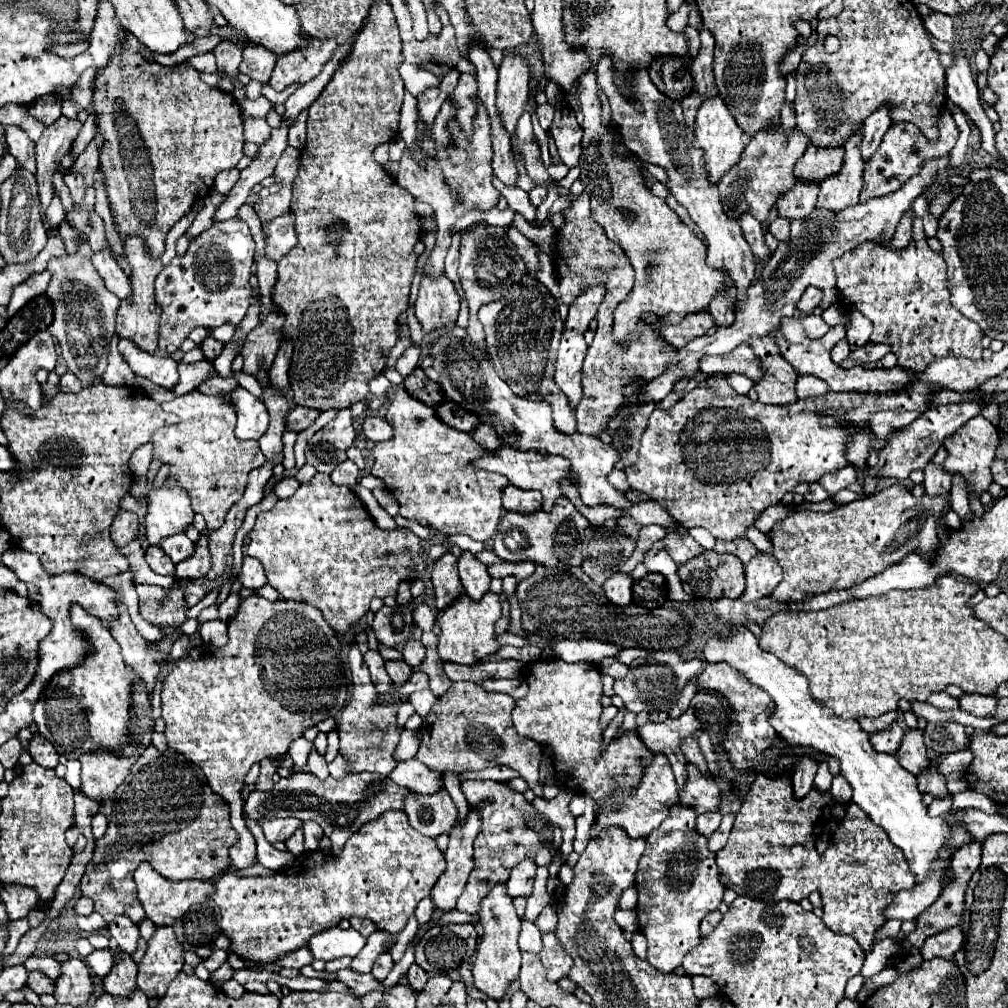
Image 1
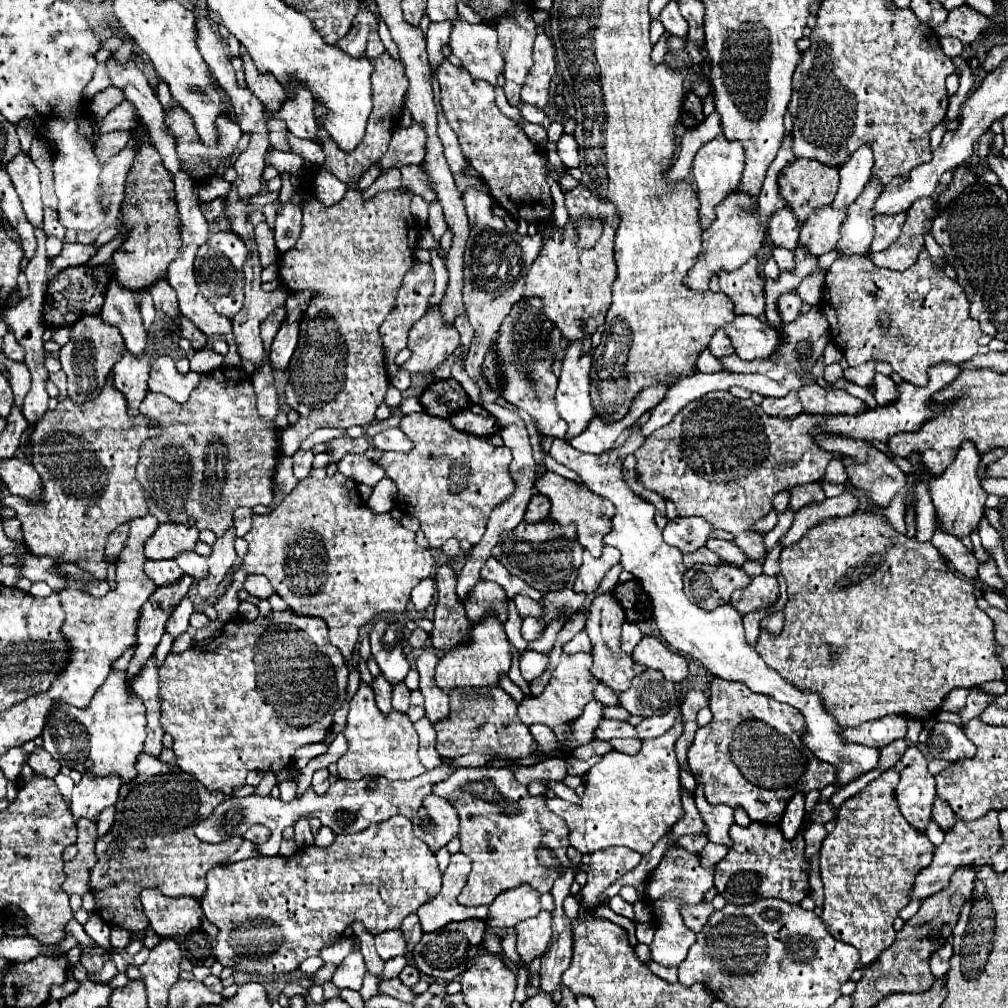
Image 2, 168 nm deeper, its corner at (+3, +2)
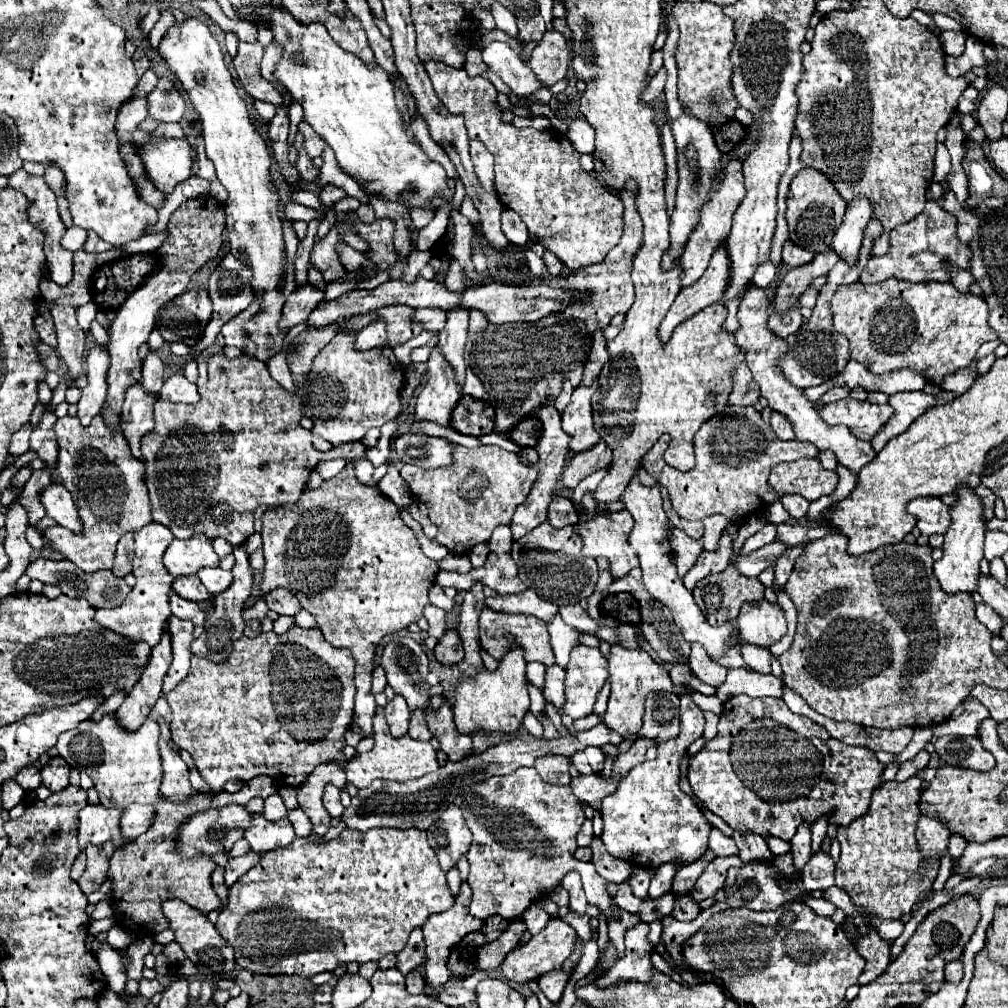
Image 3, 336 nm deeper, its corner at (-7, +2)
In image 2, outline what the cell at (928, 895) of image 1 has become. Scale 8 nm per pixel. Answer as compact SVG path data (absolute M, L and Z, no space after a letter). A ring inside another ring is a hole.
M988 812L982 820L970 822L970 824L966 824L966 822L962 822L962 820L956 820L956 826L946 834L944 844L936 848L932 864L918 874L916 884L914 884L914 888L912 888L912 900L924 900L924 898L936 894L938 890L942 890L942 888L948 886L950 876L954 874L956 868L960 868L960 866L970 866L970 864L974 864L978 858L994 856L1000 848L1002 848L1002 832L1000 832L1000 824L998 824L996 812Z

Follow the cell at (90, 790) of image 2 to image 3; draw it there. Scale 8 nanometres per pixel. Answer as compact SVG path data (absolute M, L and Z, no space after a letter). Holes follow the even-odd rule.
M86 804L80 814L78 842L80 850L88 844L104 844L106 840L120 840L120 808L104 808L104 804Z

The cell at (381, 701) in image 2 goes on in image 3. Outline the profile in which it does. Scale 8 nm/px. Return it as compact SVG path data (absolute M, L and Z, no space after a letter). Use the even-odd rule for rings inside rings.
M394 696L384 710L386 710L386 720L392 736L404 736L408 732L408 720L410 720L410 710L404 704L404 698Z

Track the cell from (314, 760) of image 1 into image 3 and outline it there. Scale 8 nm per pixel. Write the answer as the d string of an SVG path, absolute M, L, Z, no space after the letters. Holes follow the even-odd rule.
M328 784L326 788L324 788L324 806L326 806L326 810L330 812L330 816L334 816L334 818L338 818L338 816L342 816L342 812L344 812L344 806L342 806L342 802L340 802L340 790L336 788L336 786L332 786L332 784Z

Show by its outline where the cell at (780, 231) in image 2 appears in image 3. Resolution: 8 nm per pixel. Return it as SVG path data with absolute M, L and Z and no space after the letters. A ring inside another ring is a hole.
M786 240L784 246L782 246L782 260L788 264L788 266L802 266L806 262L810 262L814 258L814 254L806 248L796 248L796 244L792 244L792 240Z

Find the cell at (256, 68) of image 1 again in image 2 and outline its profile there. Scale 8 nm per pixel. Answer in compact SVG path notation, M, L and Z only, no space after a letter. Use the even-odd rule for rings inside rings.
M242 56L244 60L244 68L246 68L246 84L248 88L262 100L262 104L270 110L270 112L278 112L286 94L282 92L282 84L278 84L278 80L274 80L272 76L260 74L254 68L254 62L250 60L250 56Z

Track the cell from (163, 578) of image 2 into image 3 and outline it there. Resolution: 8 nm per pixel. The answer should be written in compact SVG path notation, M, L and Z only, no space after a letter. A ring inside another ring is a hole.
M182 576L182 578L174 578L172 582L172 590L192 602L202 602L212 598L212 594L208 594L208 590L202 586L202 582L196 576Z

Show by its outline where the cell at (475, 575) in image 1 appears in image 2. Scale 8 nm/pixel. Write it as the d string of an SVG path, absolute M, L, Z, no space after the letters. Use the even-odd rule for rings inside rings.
M480 580L468 594L464 608L472 624L478 624L486 616L496 616L500 622L508 620L508 596L496 582Z

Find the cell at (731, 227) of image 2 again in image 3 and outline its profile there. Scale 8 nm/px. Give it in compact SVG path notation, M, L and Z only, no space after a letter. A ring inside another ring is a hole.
M726 242L716 246L716 252L712 254L712 260L708 262L704 276L696 284L682 288L678 292L674 304L670 306L666 318L660 324L660 332L658 332L660 340L666 342L672 330L680 322L700 312L702 308L718 302L720 296L724 296L724 288L728 288L728 246Z

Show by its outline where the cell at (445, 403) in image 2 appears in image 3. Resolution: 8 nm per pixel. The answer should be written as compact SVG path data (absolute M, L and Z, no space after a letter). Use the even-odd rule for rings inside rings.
M464 394L452 410L452 428L470 436L488 434L494 430L494 408L486 400Z

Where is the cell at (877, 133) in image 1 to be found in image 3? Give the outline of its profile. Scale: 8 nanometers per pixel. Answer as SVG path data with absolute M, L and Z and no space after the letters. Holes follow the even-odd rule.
M858 196L856 200L852 200L852 204L846 206L842 226L836 230L836 236L832 240L832 248L840 254L840 258L848 262L858 260L862 230L868 224L870 216L872 216L872 204L868 204L864 196Z

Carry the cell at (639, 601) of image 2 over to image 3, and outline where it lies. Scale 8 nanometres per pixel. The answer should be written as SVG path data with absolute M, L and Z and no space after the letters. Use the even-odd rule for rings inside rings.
M628 592L608 594L600 604L602 610L608 616L614 616L618 622L628 622L628 624L640 622L640 604L636 604L636 598Z

